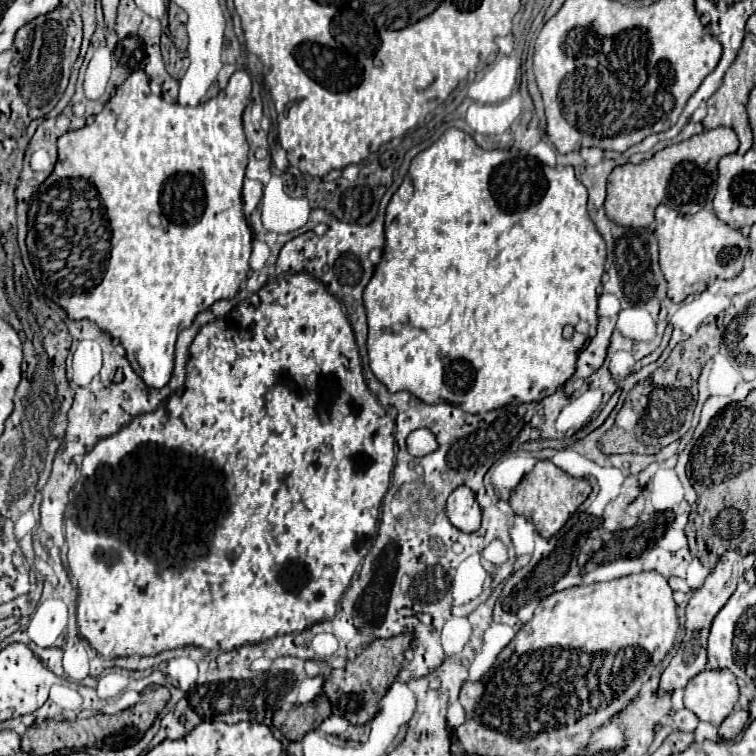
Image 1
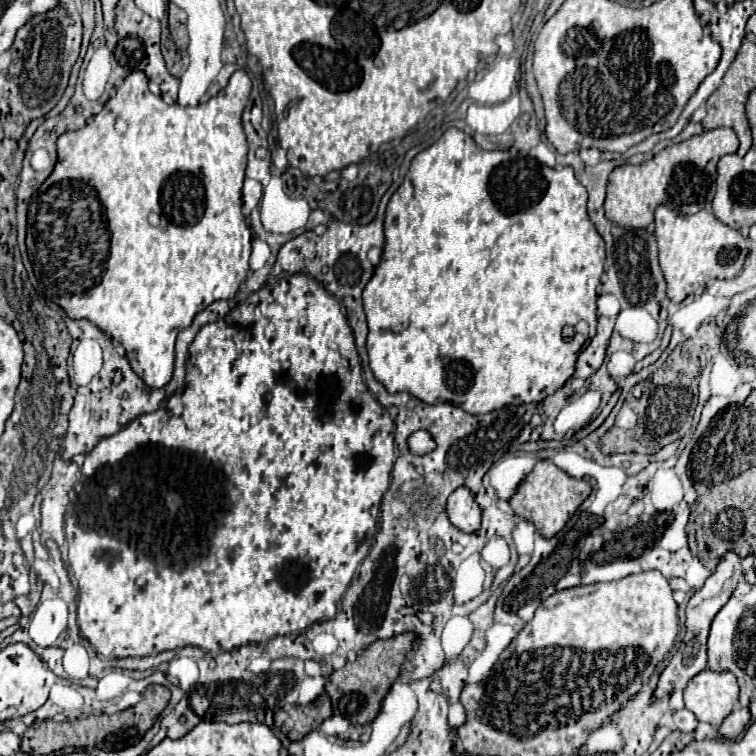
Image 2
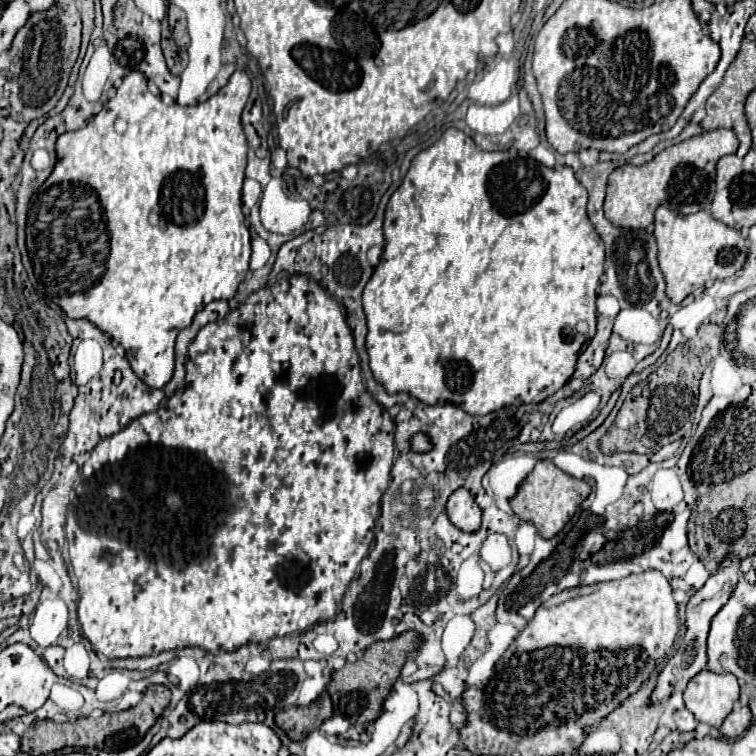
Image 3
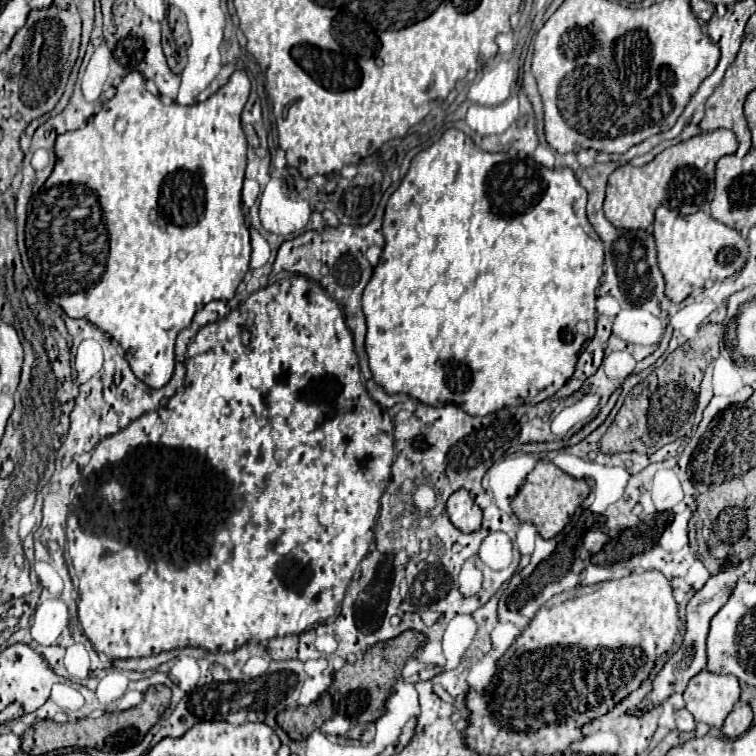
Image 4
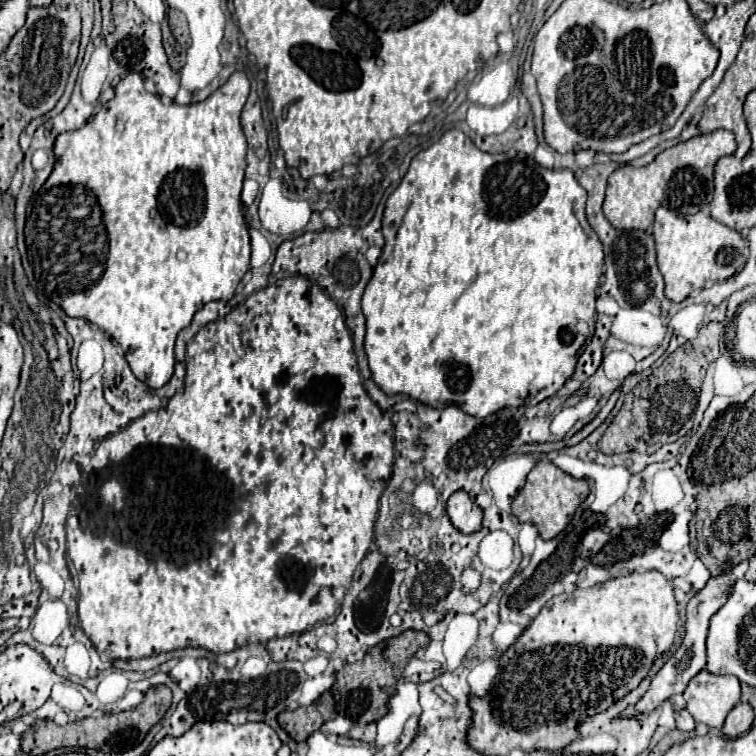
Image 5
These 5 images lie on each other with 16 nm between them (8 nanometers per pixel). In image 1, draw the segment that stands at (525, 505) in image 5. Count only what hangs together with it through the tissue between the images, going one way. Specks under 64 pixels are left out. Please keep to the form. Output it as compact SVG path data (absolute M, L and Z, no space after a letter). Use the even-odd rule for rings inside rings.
M538 460L536 466L520 480L520 484L510 494L510 506L516 514L534 522L540 536L554 536L566 520L576 512L576 508L590 496L592 486L584 478L574 478L552 464L552 460Z

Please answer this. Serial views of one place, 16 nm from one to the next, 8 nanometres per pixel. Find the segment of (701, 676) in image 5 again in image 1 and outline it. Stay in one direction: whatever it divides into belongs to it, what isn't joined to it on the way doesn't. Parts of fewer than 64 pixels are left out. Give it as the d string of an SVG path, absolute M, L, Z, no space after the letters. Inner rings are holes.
M704 670L684 690L684 706L700 720L722 724L738 702L736 676L730 670Z

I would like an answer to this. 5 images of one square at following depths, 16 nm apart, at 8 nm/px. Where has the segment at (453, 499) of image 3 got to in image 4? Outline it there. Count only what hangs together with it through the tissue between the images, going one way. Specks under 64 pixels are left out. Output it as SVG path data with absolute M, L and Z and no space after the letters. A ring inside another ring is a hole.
M460 488L456 490L446 504L446 512L450 516L450 522L462 530L462 532L476 532L480 530L482 524L482 510L476 506L474 498L470 496L468 490Z

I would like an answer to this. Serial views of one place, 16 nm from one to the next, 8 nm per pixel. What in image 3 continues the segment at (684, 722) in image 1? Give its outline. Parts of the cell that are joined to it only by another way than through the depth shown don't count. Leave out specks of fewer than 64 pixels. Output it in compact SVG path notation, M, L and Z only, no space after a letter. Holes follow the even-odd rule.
M686 708L674 712L674 720L676 720L676 728L682 730L682 732L694 732L694 728L698 726L696 718L692 712L688 712Z

